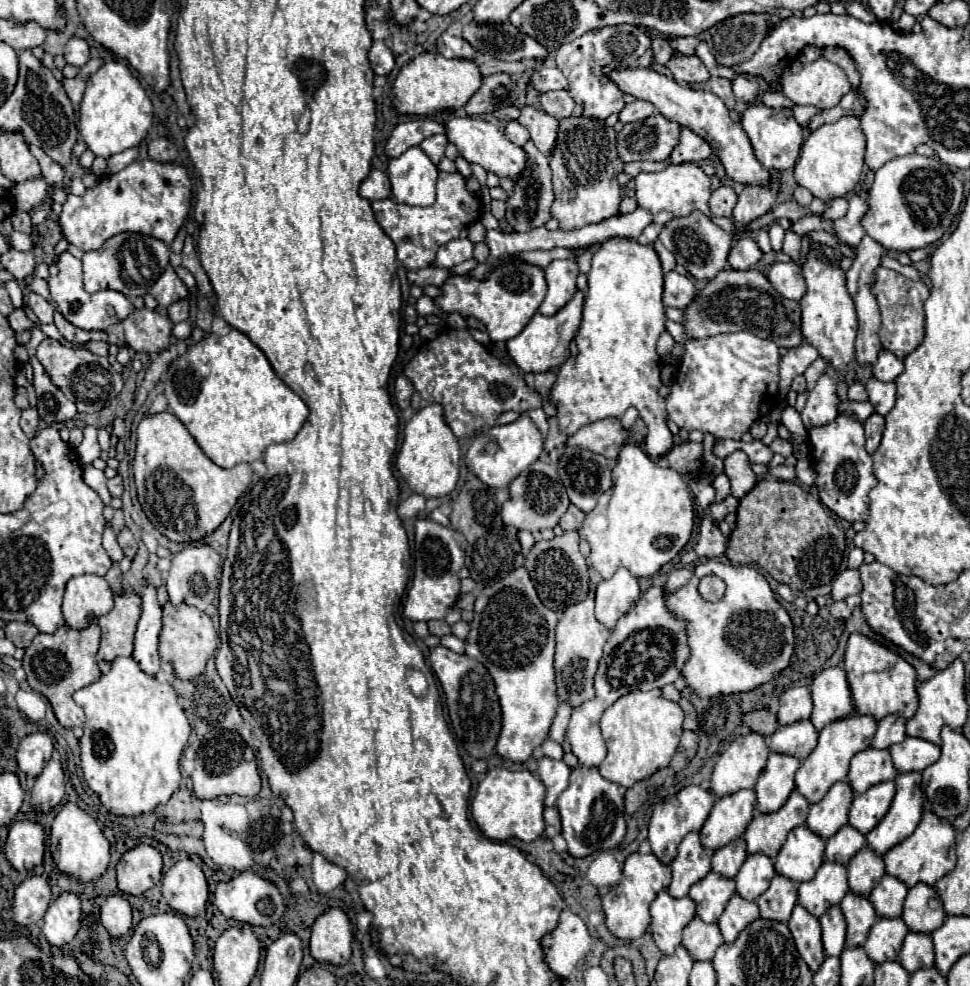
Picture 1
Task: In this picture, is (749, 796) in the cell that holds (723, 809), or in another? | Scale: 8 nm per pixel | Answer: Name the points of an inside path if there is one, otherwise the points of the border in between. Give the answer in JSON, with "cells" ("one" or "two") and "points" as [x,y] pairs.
{"cells":"one","points":[[729,809],[738,803]]}

